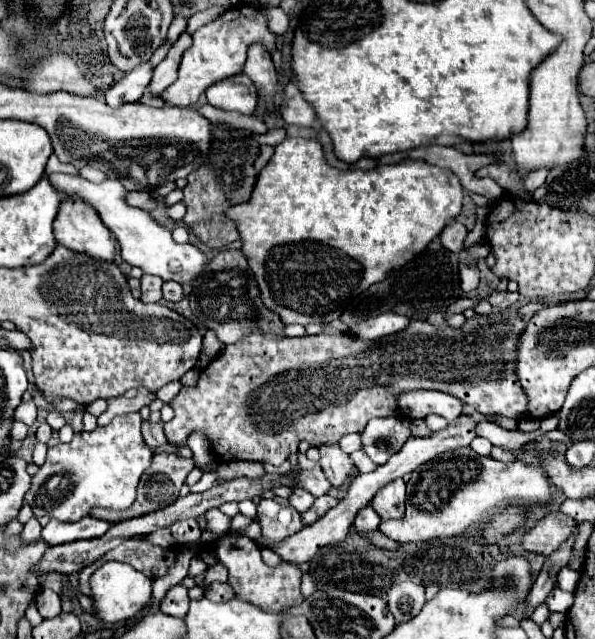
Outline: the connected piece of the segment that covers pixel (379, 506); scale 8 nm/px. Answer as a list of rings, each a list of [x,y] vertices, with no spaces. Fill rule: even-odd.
[[[402,479],[390,481],[390,485],[386,485],[374,495],[370,505],[382,517],[382,521],[402,519],[406,505],[406,483]]]

